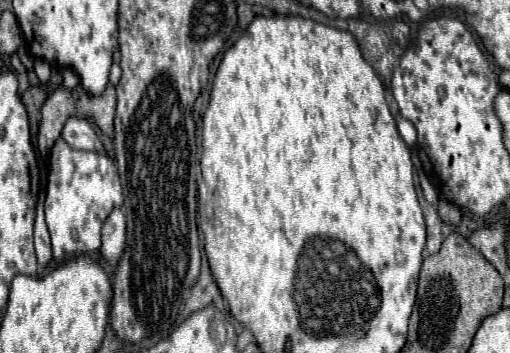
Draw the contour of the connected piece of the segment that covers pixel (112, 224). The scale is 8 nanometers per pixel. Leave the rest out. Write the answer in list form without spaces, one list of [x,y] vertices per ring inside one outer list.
[[[113,209],[101,229],[101,255],[111,261],[119,259],[125,249],[125,215],[121,209]]]

